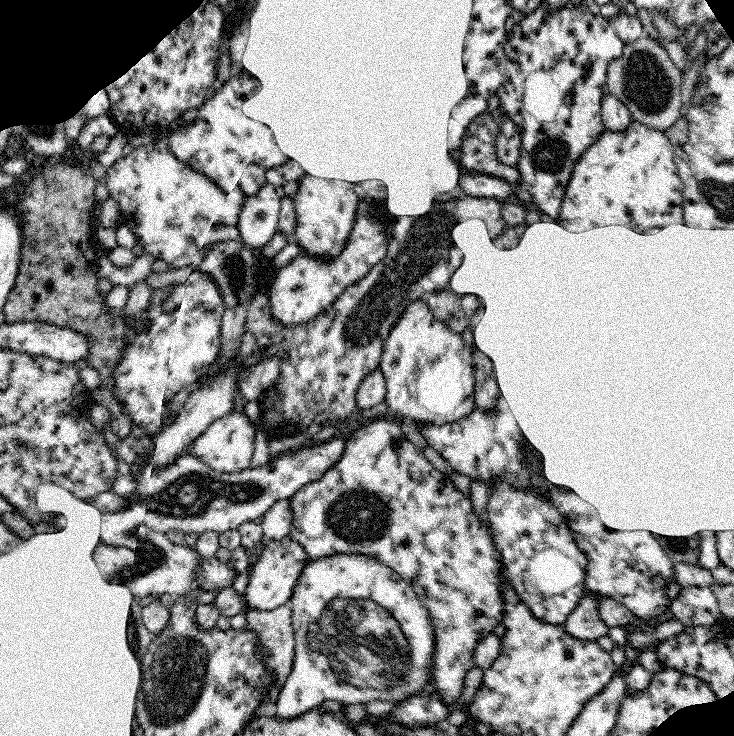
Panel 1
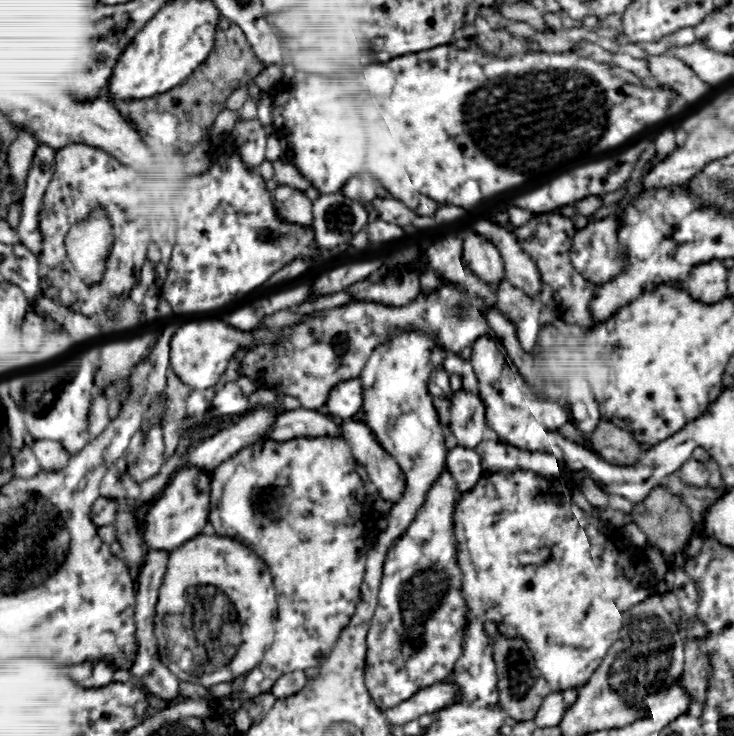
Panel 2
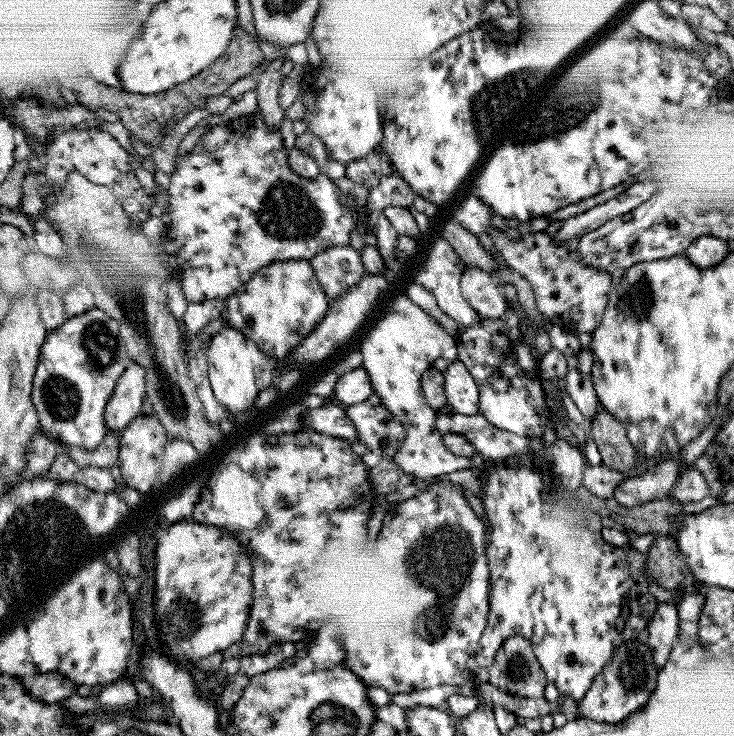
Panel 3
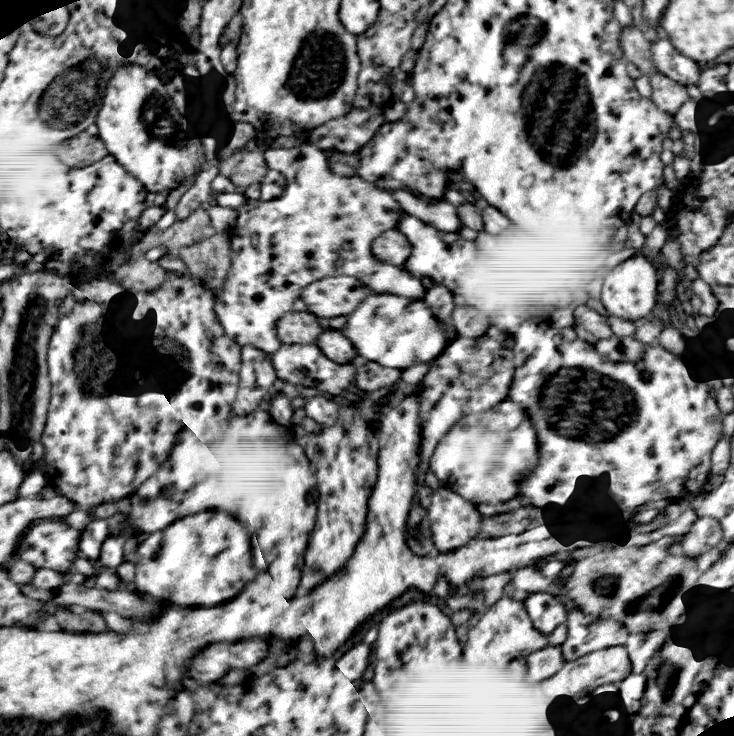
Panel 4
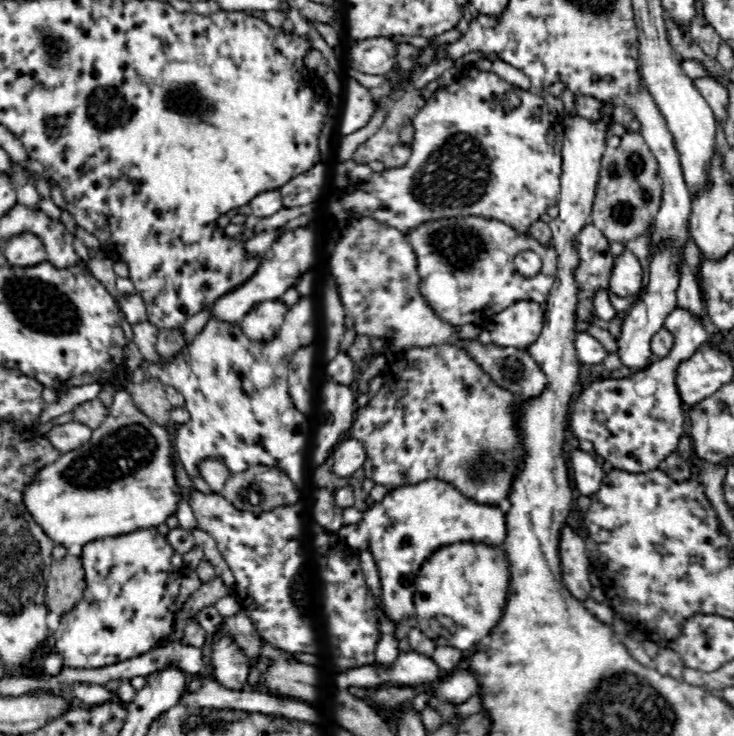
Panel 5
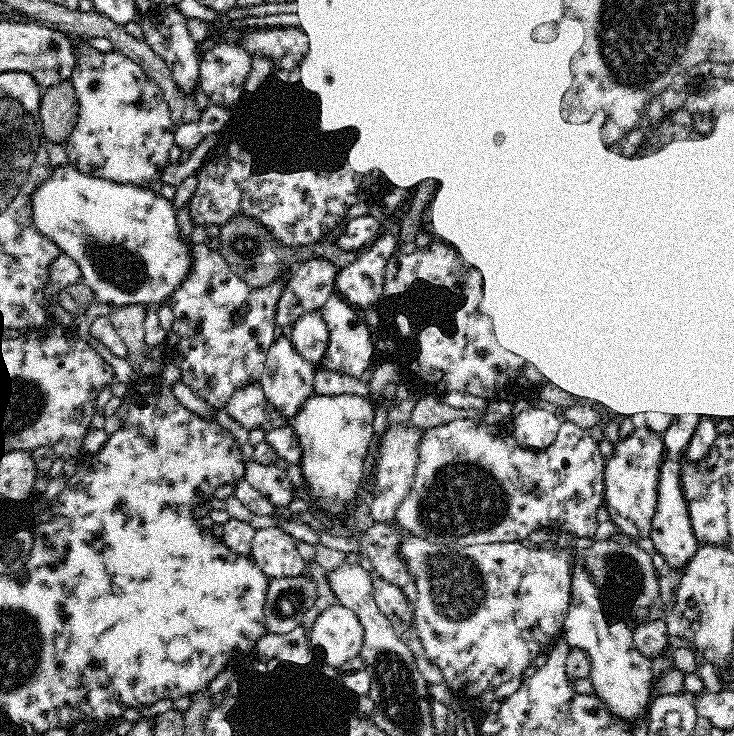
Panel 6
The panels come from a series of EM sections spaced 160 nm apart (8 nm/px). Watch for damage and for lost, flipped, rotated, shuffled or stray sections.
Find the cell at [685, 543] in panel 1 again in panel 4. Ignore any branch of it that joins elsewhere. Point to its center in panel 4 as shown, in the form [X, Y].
[30, 305]

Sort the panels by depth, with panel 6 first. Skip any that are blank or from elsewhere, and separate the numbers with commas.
6, 5, 4, 3, 2, 1

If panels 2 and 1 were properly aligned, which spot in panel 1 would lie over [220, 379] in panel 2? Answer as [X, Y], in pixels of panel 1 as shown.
[266, 442]

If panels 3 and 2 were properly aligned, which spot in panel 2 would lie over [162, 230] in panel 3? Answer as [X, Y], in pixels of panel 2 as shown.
[156, 253]

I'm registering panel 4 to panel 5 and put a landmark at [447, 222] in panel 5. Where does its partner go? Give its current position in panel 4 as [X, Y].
[540, 412]

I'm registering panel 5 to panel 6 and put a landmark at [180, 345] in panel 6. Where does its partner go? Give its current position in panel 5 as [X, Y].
[199, 386]

